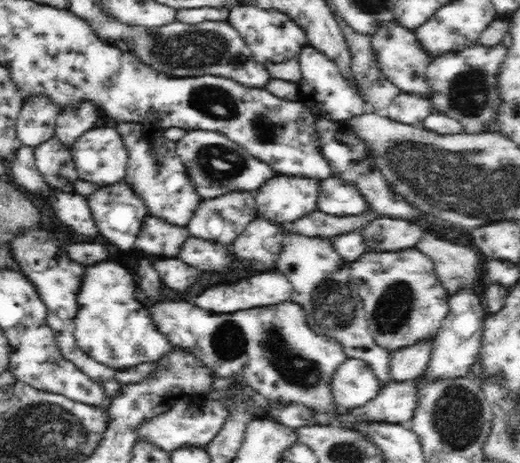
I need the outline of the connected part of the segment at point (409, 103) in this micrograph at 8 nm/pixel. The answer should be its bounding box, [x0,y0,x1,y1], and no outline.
[376,92,433,126]

